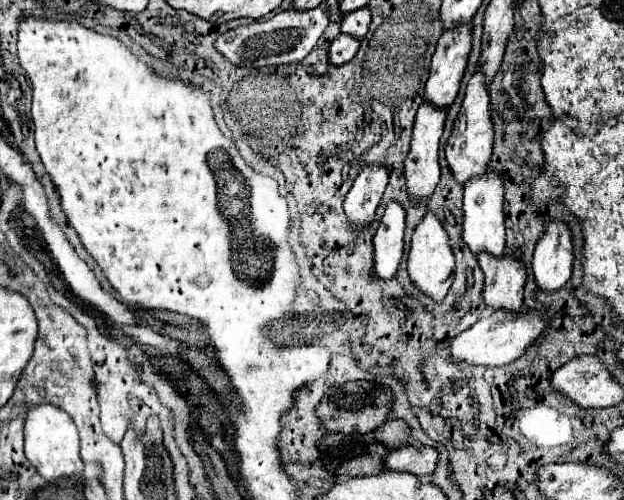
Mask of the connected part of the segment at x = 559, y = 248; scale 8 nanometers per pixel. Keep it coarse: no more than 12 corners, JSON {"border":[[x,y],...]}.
{"border":[[545,222],[531,266],[537,286],[553,292],[573,272],[569,224]]}

